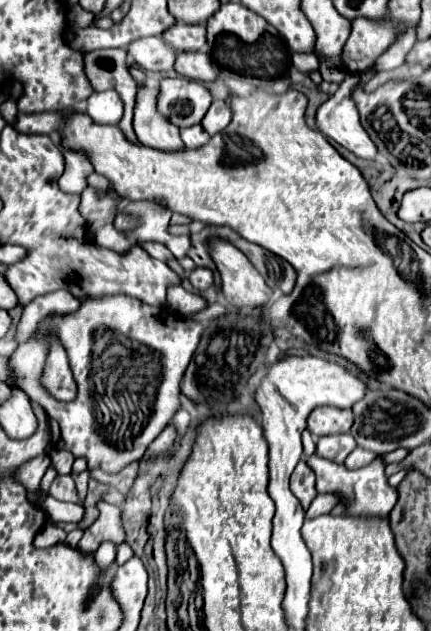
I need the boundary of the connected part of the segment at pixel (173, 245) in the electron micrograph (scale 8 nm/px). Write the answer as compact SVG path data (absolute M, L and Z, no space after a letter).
M167 233L167 241L163 239L161 243L165 243L171 253L179 259L179 257L185 257L187 255L187 247L189 247L189 235L170 235Z

